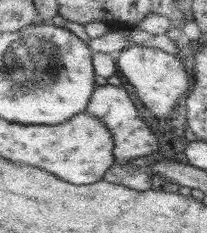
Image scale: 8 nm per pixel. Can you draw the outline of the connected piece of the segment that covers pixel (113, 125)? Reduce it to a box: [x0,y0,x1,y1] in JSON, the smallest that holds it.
[86,85,166,163]

